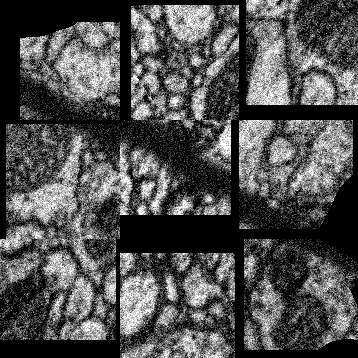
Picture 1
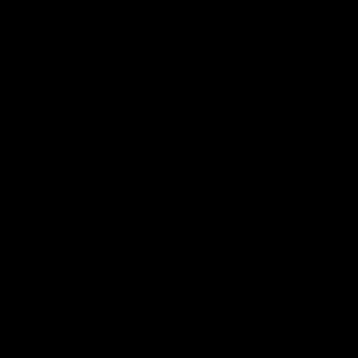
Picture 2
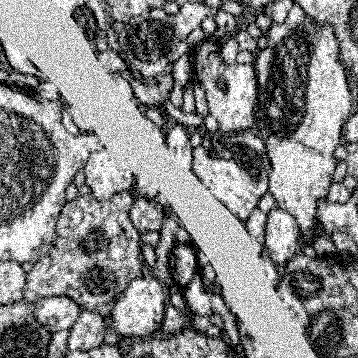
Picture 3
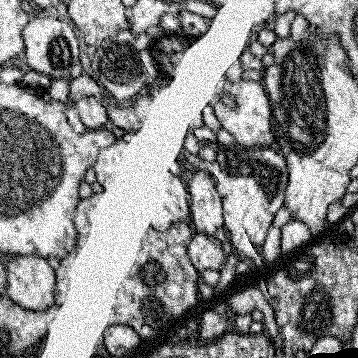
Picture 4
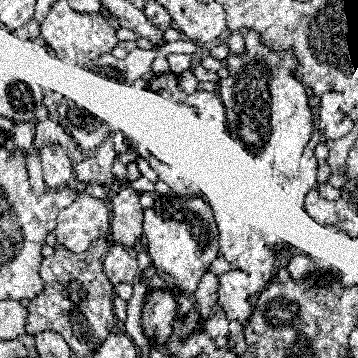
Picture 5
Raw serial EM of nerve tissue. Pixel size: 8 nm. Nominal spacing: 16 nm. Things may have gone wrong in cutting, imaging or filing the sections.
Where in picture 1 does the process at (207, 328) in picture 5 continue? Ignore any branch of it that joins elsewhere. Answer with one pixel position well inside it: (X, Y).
(248, 265)

